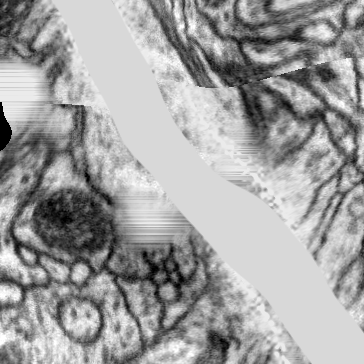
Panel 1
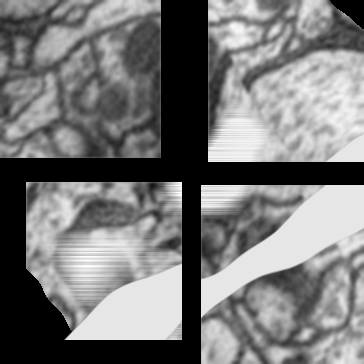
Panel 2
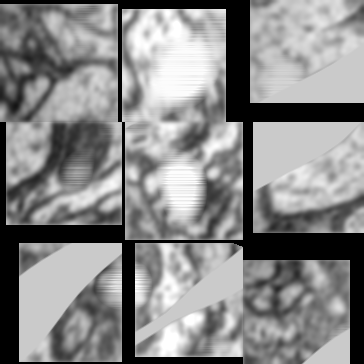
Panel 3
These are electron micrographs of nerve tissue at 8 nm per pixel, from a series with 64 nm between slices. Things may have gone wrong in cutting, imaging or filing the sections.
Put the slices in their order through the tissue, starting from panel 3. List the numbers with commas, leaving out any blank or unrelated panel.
3, 2, 1

